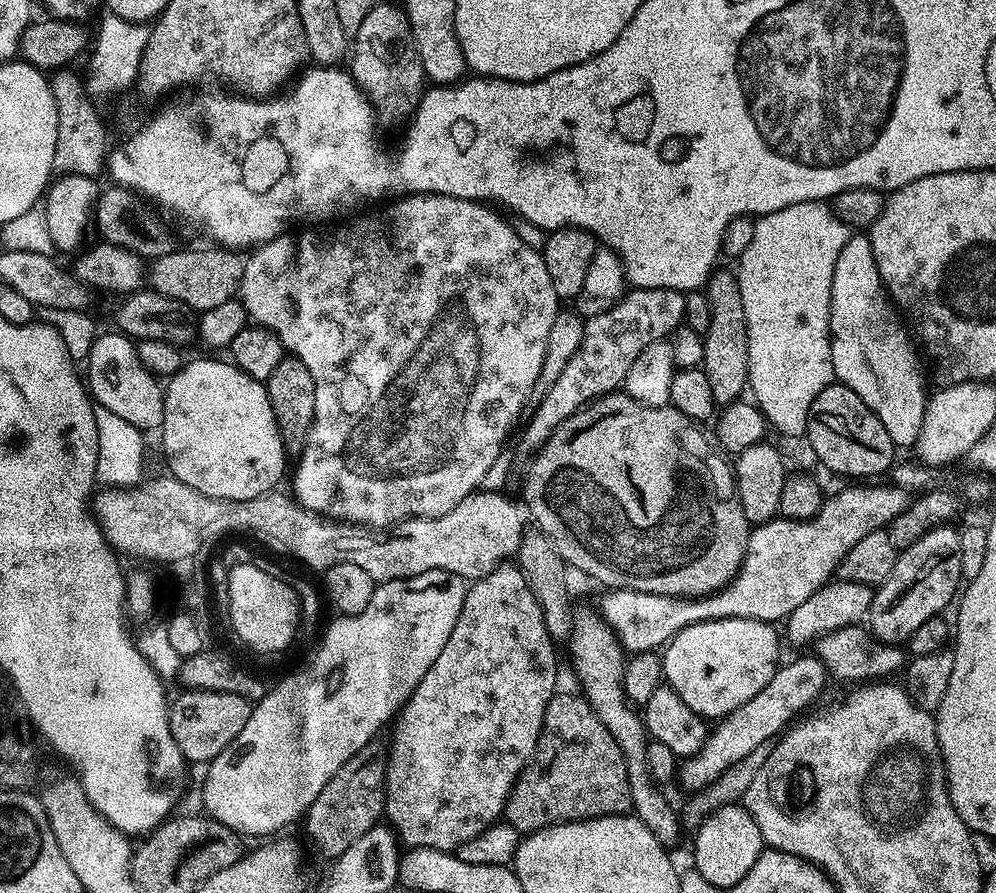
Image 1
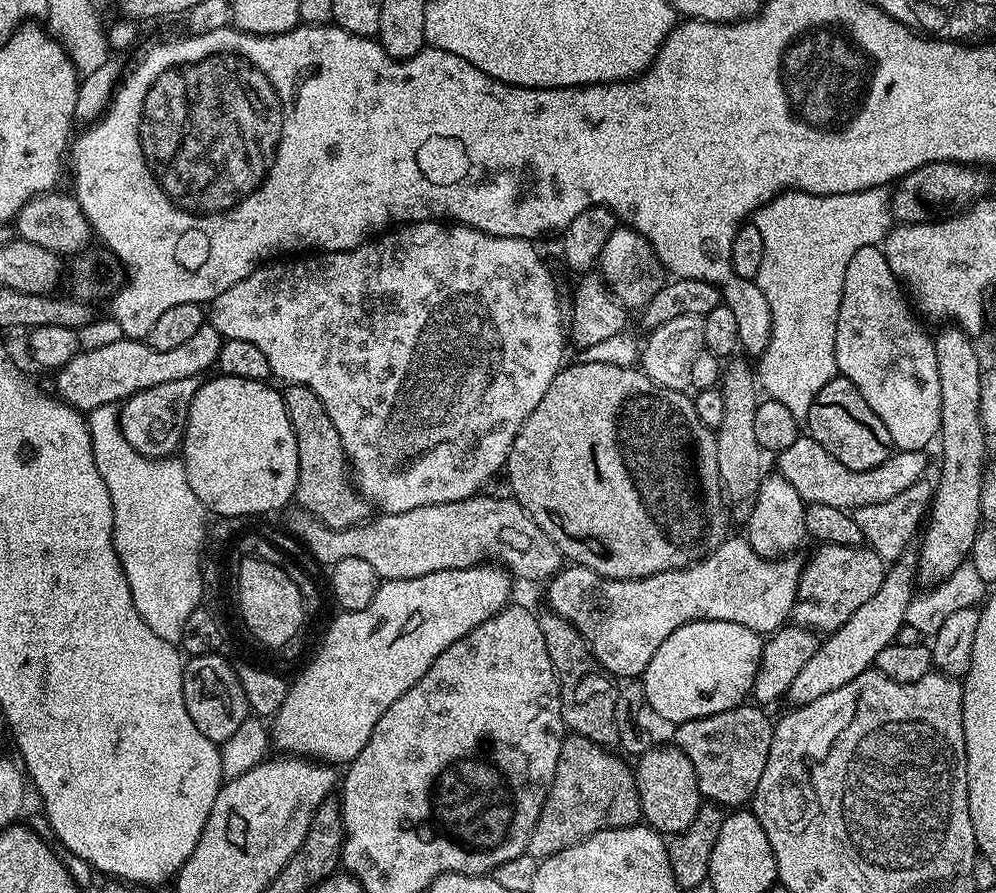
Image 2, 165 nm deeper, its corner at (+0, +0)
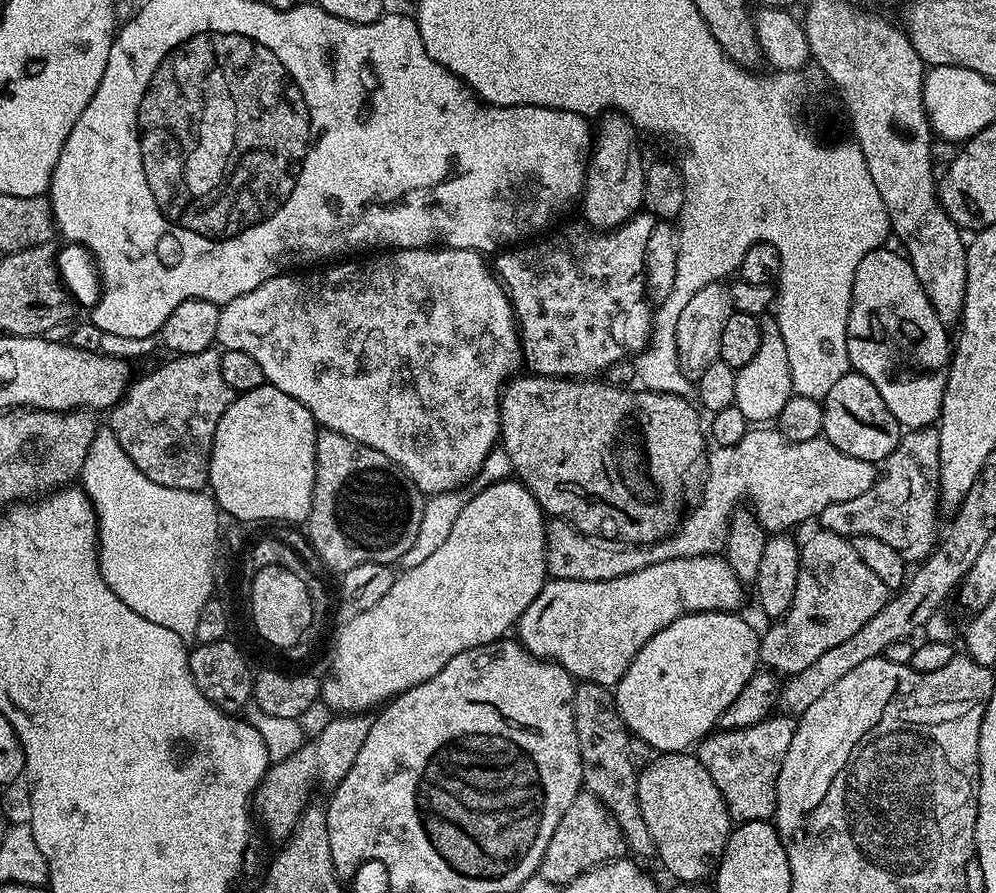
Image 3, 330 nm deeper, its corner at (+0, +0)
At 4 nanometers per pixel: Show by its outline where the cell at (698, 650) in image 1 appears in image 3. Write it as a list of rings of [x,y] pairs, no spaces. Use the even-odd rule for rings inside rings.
[[[695,612],[670,622],[666,630],[658,630],[658,634],[654,634],[654,638],[650,638],[650,642],[646,642],[646,646],[638,650],[634,662],[630,662],[626,674],[622,674],[622,678],[614,686],[618,714],[628,727],[629,733],[642,738],[642,742],[646,742],[652,748],[653,753],[686,752],[695,749],[696,745],[719,725],[720,715],[728,709],[730,702],[734,702],[734,698],[738,698],[738,694],[742,694],[742,686],[750,682],[750,678],[760,667],[760,636],[740,617],[740,614],[736,612]]]

